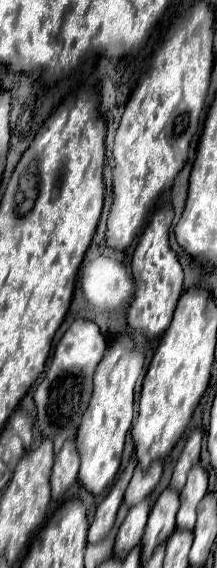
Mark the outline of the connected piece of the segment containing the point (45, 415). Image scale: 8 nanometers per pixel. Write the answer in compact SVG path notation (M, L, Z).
M75 319L73 325L65 331L61 341L57 343L51 365L45 373L45 379L35 389L33 399L37 405L37 425L41 433L53 441L55 453L59 453L65 439L77 433L81 415L87 409L87 403L91 397L93 373L103 357L105 347L107 347L107 341L93 321Z

